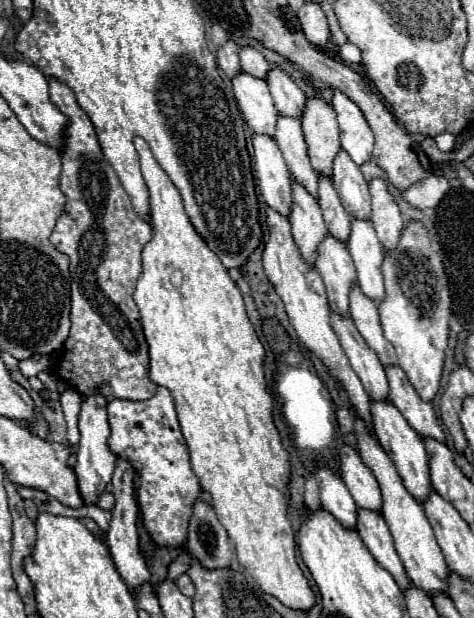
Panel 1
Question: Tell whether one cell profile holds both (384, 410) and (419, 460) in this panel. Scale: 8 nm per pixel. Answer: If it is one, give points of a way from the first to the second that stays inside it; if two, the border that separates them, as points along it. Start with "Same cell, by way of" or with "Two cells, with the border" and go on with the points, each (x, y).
Same cell, by way of (392, 431)

